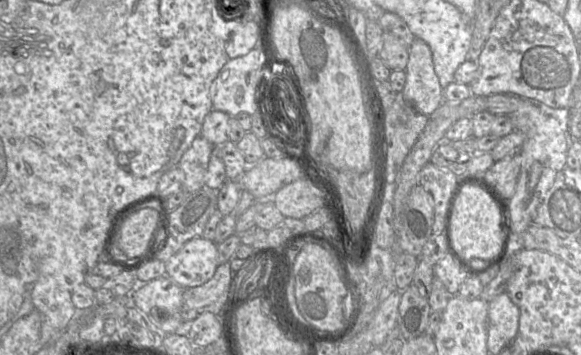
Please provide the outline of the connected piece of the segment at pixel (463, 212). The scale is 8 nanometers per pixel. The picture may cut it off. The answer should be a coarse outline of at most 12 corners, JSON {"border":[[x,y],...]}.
{"border":[[466,185],[448,220],[451,247],[471,262],[509,252],[505,210]]}

